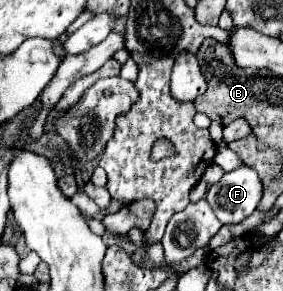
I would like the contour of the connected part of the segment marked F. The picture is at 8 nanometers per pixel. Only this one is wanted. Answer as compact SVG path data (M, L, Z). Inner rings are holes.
M239 167L221 177L219 183L211 185L205 199L223 223L241 223L249 217L263 197L263 185L257 171Z

